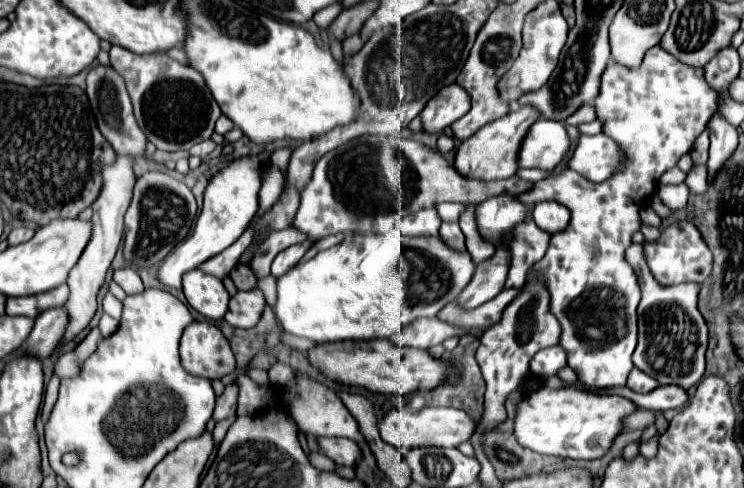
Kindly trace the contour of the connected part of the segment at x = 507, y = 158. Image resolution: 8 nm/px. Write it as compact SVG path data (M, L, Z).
M522 106L518 110L508 112L504 118L498 118L492 124L486 124L484 128L480 128L480 132L476 132L474 136L470 136L460 144L454 168L458 168L458 172L468 178L476 178L484 182L514 176L518 170L518 152L520 152L522 140L538 118L540 118L540 112L536 108Z

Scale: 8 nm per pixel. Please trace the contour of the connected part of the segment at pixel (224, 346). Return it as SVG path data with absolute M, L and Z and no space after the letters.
M192 322L180 340L182 368L198 378L216 380L236 370L228 340L208 322Z

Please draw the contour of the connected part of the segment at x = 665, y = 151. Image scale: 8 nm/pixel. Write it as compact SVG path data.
M654 46L646 52L638 68L626 68L614 60L608 62L600 80L600 92L594 100L594 108L596 120L602 122L603 133L618 142L620 150L624 152L624 166L600 184L584 180L572 170L564 170L554 178L538 182L530 192L522 194L520 200L554 200L562 202L572 212L572 220L566 230L552 236L546 256L528 270L526 280L530 282L540 278L544 282L550 294L550 312L562 326L560 346L564 346L568 366L576 372L578 380L602 380L600 386L608 388L624 386L630 370L634 368L632 354L636 348L636 308L640 302L640 286L632 266L624 258L624 252L632 244L634 232L638 232L642 226L640 208L654 194L660 176L674 168L676 162L692 150L694 140L702 134L718 108L718 94L706 82L704 68L692 68L676 60L664 48Z

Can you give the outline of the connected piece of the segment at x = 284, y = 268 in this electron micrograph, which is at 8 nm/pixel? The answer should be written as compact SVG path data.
M302 242L302 244L294 244L294 246L290 246L290 248L286 248L286 250L282 250L276 258L274 258L274 262L272 262L272 274L278 278L278 276L282 276L284 272L288 272L294 264L298 264L298 260L312 248L312 244L314 242Z

